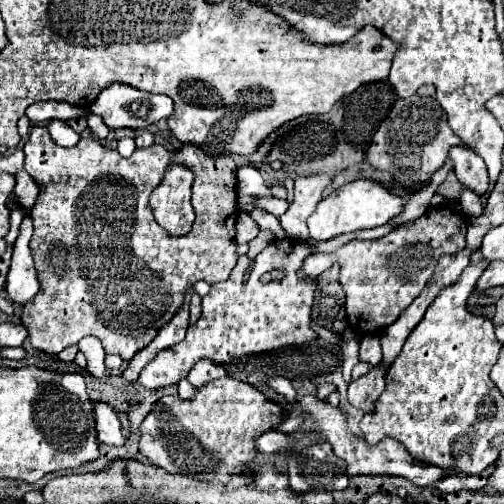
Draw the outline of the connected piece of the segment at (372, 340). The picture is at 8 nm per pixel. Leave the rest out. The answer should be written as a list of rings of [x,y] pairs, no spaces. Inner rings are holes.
[[[366,334],[360,342],[360,354],[358,354],[358,360],[360,362],[366,362],[366,364],[380,364],[382,360],[382,352],[380,352],[380,338],[376,334]]]

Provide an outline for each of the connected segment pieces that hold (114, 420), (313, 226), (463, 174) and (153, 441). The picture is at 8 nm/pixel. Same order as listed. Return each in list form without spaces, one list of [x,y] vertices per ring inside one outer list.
[[[98,402],[94,406],[96,410],[96,430],[98,430],[98,440],[102,444],[108,444],[108,446],[124,446],[126,442],[126,436],[122,434],[122,428],[120,428],[120,420],[116,416],[116,412],[104,404],[104,402]]]
[[[356,180],[350,184],[344,184],[342,188],[334,190],[328,198],[324,198],[316,212],[308,218],[308,228],[310,228],[310,238],[316,242],[326,242],[330,238],[336,238],[340,234],[348,232],[358,232],[358,230],[368,230],[382,226],[402,214],[406,200],[400,196],[392,196],[382,184],[372,182],[372,180]]]
[[[452,148],[450,158],[454,160],[454,172],[456,172],[456,178],[460,180],[460,184],[474,190],[476,194],[484,196],[490,186],[484,160],[468,148]]]
[[[220,378],[212,380],[208,386],[198,388],[192,402],[182,400],[178,396],[164,396],[154,410],[146,416],[140,426],[140,454],[154,466],[164,468],[170,474],[186,474],[196,476],[198,480],[228,480],[228,476],[244,474],[248,464],[256,458],[256,438],[268,430],[274,430],[284,420],[284,410],[268,400],[254,386],[240,382],[236,378]]]

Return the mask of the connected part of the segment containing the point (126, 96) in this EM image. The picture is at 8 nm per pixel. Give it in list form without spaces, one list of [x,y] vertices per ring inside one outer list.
[[[112,84],[100,92],[100,98],[90,110],[102,116],[104,124],[116,128],[144,128],[162,118],[168,118],[174,110],[172,98],[160,94],[148,94],[124,84]]]

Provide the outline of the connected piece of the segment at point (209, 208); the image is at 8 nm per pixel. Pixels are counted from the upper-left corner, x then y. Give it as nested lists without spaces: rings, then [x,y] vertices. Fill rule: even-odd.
[[[36,126],[28,138],[28,142],[24,144],[24,154],[26,154],[26,162],[24,168],[26,172],[38,180],[40,186],[40,194],[36,198],[34,210],[30,212],[32,222],[34,222],[34,234],[30,240],[30,248],[32,248],[32,256],[34,256],[34,266],[38,272],[38,280],[40,280],[40,294],[38,298],[33,298],[22,306],[22,323],[27,327],[27,306],[29,319],[34,320],[35,324],[28,324],[28,336],[30,342],[36,350],[42,350],[46,354],[56,356],[58,352],[62,352],[66,346],[70,344],[78,344],[84,336],[96,336],[106,354],[118,354],[124,360],[130,360],[136,352],[140,352],[142,348],[146,348],[154,336],[158,334],[158,330],[168,324],[172,320],[172,316],[180,310],[180,306],[184,304],[184,294],[188,288],[192,288],[198,280],[206,280],[208,284],[216,284],[216,282],[224,282],[228,280],[232,268],[236,266],[238,260],[238,252],[236,252],[236,242],[234,242],[234,222],[236,222],[236,162],[232,156],[224,156],[224,158],[204,158],[204,154],[200,154],[200,150],[196,150],[196,146],[184,146],[178,152],[168,152],[164,150],[160,144],[154,144],[150,148],[144,150],[136,150],[130,158],[124,158],[118,154],[118,150],[110,150],[104,148],[98,140],[94,138],[82,138],[74,148],[62,148],[58,144],[52,142],[48,128]],[[172,158],[176,158],[176,162],[184,162],[194,174],[196,174],[196,182],[192,186],[192,204],[194,204],[194,212],[196,212],[196,220],[192,230],[186,236],[170,236],[162,230],[162,226],[156,224],[154,214],[148,206],[148,194],[150,188],[156,188],[156,184],[160,184],[160,178],[164,176],[164,170],[168,168],[168,162],[172,162]]]

